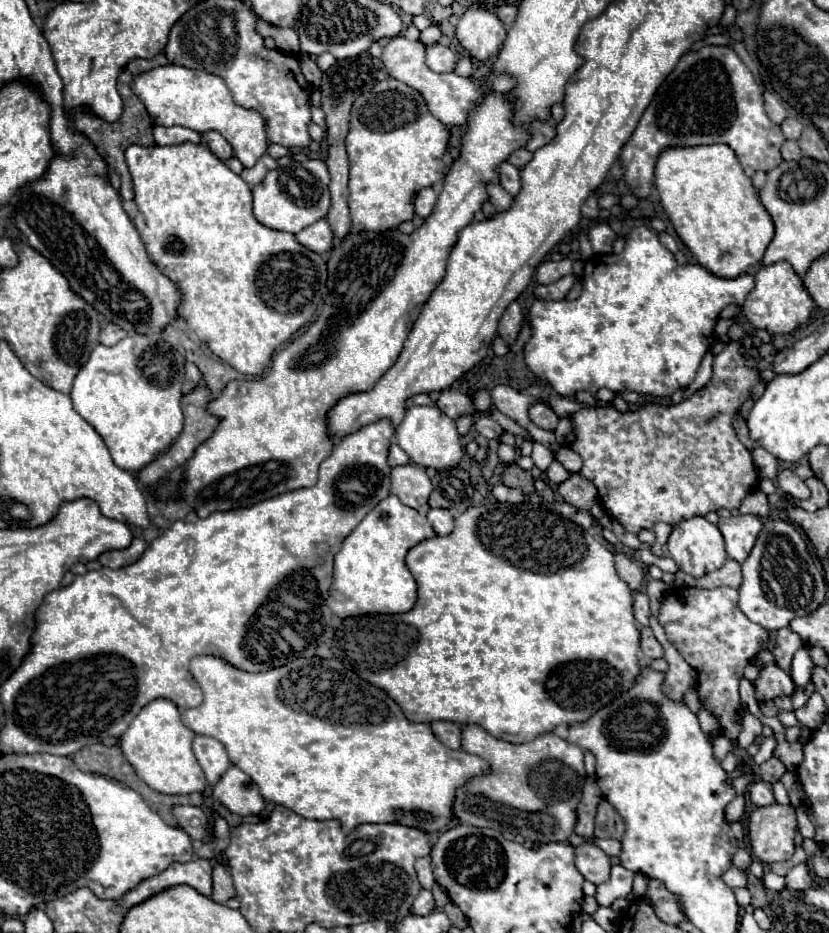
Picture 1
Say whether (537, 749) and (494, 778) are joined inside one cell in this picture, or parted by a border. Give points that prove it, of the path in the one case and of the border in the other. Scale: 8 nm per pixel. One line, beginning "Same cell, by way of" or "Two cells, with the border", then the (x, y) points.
Same cell, by way of (516, 761)

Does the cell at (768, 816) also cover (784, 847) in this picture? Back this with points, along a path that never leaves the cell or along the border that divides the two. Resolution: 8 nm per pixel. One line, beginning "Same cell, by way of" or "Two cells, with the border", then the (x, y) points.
Same cell, by way of (784, 845)

